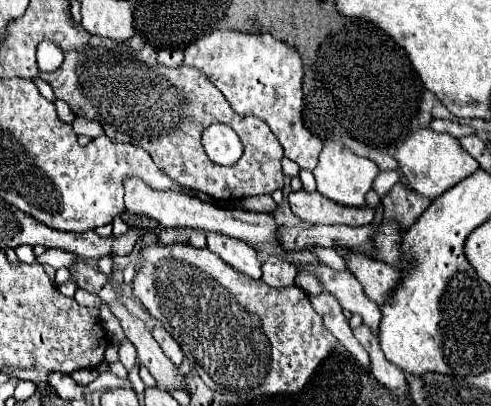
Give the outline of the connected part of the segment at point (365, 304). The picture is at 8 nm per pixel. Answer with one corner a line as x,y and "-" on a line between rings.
328,265
302,267
300,271
314,273
322,281
324,289
338,299
342,309
348,309
350,313
358,313
362,317
362,321
372,329
372,333
378,335
378,327
380,327
380,319
382,319
380,305
366,297
362,285
350,271
334,271

